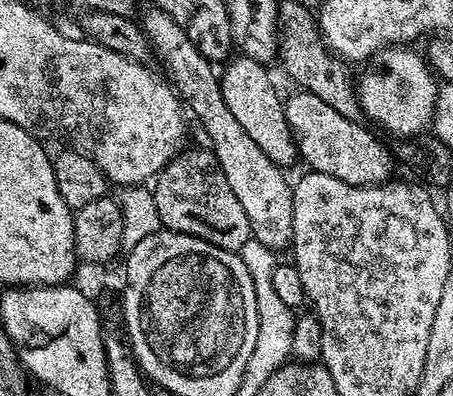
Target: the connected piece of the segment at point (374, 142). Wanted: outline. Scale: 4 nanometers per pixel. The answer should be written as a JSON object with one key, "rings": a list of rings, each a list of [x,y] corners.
{"rings":[[[295,90],[291,97],[288,95],[283,113],[295,139],[298,159],[304,160],[310,171],[341,178],[341,182],[349,182],[349,186],[385,184],[392,179],[390,150],[370,132],[370,127],[362,128],[359,120],[337,114],[333,106],[306,90]]]}

